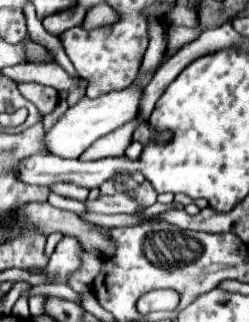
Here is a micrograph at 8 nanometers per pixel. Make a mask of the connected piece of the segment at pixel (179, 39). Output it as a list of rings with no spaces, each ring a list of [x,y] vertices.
[[[171,26],[169,32],[167,32],[167,54],[173,56],[179,48],[183,48],[185,44],[197,40],[199,32],[197,30],[191,30],[191,28],[179,28],[179,26]]]

